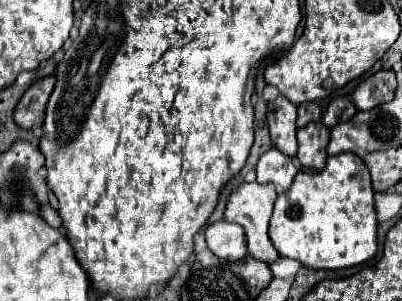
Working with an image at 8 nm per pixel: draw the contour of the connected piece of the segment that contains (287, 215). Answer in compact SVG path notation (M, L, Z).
M345 152L329 156L323 170L301 168L293 178L289 190L279 194L275 202L273 218L269 224L269 238L283 258L293 258L301 262L301 266L311 270L339 270L371 260L377 252L377 218L371 178L361 158Z

